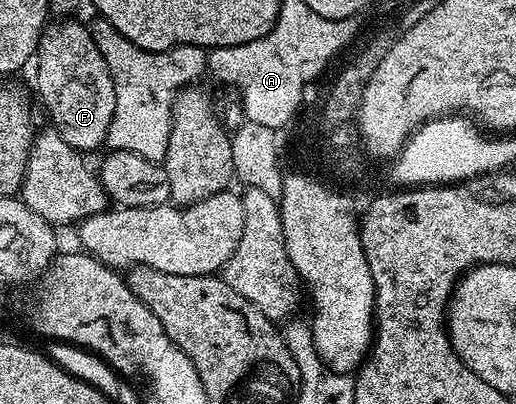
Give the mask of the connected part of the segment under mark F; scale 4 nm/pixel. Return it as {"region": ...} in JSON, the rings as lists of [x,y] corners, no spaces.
{"region":[[[57,20],[52,24],[46,25],[45,30],[41,33],[41,39],[37,45],[35,55],[35,66],[37,62],[37,94],[41,97],[41,102],[45,105],[45,110],[49,113],[52,129],[59,132],[59,136],[63,136],[63,140],[67,140],[67,144],[71,144],[71,148],[78,152],[86,152],[85,150],[102,149],[105,146],[105,137],[109,134],[109,124],[113,119],[115,112],[115,84],[111,80],[111,72],[107,68],[107,60],[103,60],[103,56],[99,52],[99,48],[93,39],[92,29],[88,25],[84,26],[81,20]]]}

